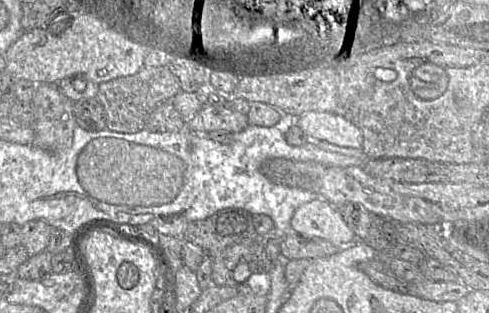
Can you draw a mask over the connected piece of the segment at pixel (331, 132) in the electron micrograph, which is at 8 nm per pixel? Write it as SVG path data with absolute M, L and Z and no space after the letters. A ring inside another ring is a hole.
M308 111L296 118L296 124L308 135L344 147L360 148L360 128L344 116L326 111Z

